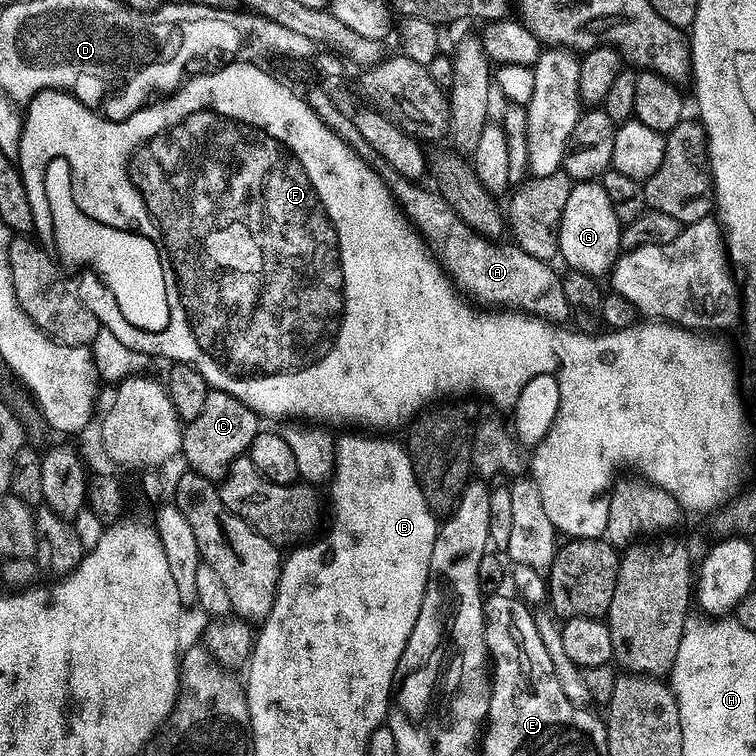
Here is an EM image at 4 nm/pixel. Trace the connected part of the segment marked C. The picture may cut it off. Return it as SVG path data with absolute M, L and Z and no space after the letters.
M210 390L202 414L183 425L184 437L180 443L182 460L193 472L202 474L206 479L216 482L227 472L234 458L245 455L254 442L256 433L262 428L261 417L253 408L247 408L238 398L225 392Z

